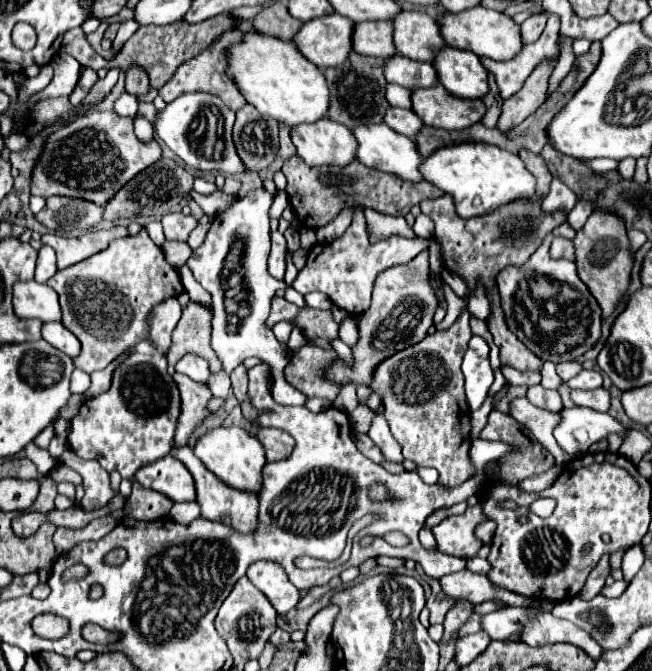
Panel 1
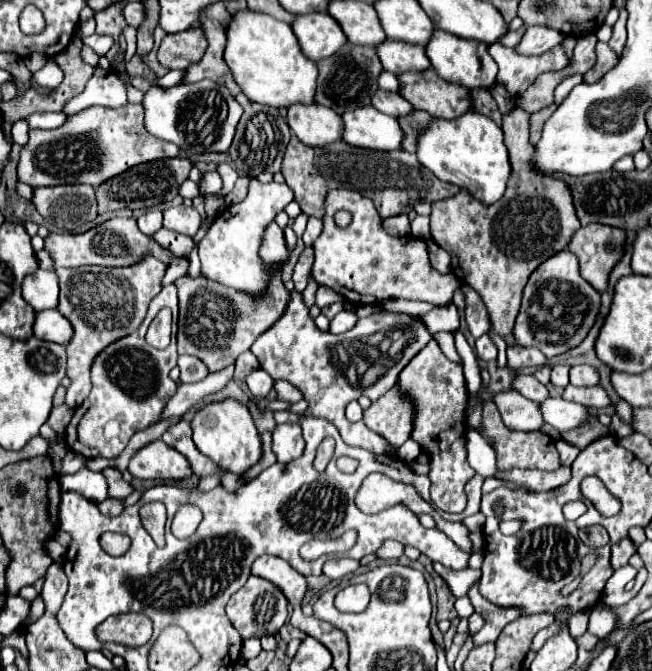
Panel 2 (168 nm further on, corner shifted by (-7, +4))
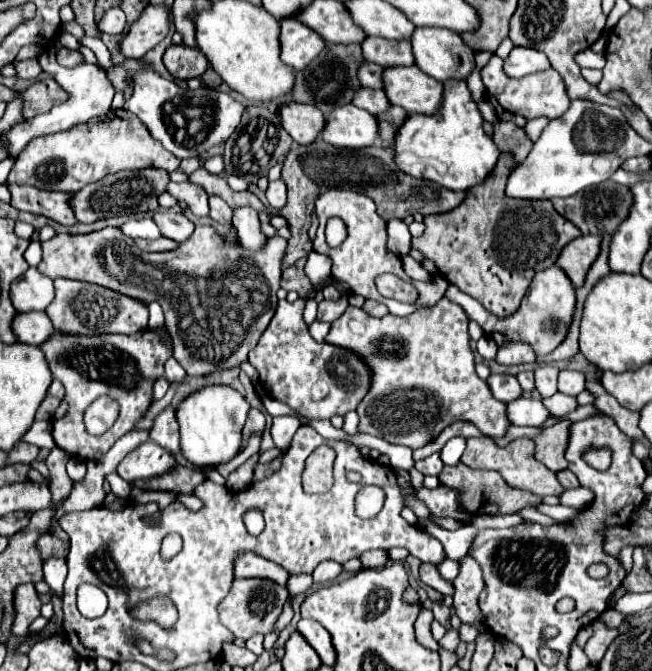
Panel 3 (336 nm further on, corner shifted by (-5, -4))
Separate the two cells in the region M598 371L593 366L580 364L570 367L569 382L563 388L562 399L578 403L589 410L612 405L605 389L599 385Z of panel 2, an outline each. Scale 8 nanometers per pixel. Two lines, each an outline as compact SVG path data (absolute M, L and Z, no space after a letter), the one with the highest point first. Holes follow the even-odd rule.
M580 364L570 367L569 382L576 386L595 386L599 384L598 371L593 366Z
M568 384L563 388L562 399L578 403L589 410L612 405L605 389L599 384L595 386L576 386Z

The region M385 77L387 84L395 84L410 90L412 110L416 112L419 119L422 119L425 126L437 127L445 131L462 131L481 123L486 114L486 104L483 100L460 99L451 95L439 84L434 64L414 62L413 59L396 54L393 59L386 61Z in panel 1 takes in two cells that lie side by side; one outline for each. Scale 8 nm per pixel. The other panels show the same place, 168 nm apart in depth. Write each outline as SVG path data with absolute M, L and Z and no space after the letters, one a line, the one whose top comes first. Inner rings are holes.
M399 54L386 61L385 77L387 84L404 87L410 92L439 85L438 73L434 64L414 62L413 59Z
M441 84L411 92L412 110L425 126L445 131L462 131L482 122L486 114L483 100L460 99Z

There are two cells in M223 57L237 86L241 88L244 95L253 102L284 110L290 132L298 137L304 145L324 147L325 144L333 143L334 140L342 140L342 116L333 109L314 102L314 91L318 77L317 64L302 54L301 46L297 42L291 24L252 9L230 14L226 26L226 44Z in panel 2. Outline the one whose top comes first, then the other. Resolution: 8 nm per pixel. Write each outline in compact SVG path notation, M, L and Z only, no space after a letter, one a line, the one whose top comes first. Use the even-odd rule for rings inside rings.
M252 9L230 14L223 57L237 86L253 102L282 110L294 103L314 102L317 64L302 54L291 24L285 21Z
M294 103L284 109L290 132L311 147L342 140L342 116L320 103Z

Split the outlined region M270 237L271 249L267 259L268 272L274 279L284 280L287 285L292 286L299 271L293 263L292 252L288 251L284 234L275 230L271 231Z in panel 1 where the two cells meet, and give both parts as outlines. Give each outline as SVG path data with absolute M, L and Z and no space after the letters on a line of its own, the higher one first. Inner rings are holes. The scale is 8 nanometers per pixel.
M278 230L271 231L271 249L267 259L268 272L274 279L279 281L284 280L284 272L286 272L286 253L288 253L288 247L286 245L286 239L284 234L279 233Z
M288 251L288 253L286 253L286 272L284 272L284 281L285 283L287 283L287 285L292 286L292 283L294 283L297 275L298 275L298 269L296 268L296 266L293 263L292 260L292 252Z

